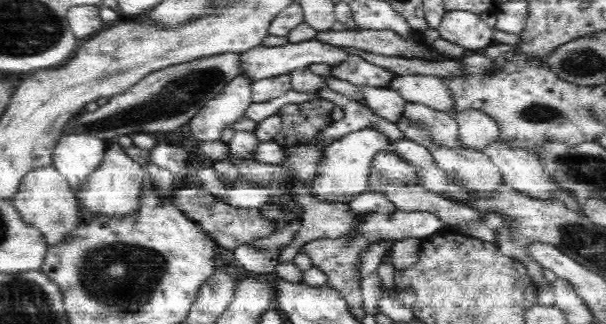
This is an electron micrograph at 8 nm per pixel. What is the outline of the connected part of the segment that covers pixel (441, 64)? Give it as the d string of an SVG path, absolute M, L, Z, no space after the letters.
M352 46L337 47L343 50L347 55L359 55L370 62L374 66L386 68L386 70L393 70L401 76L406 75L424 75L424 76L458 76L460 74L460 62L458 59L436 61L436 60L422 60L422 59L404 59L404 57L382 56L354 48Z

